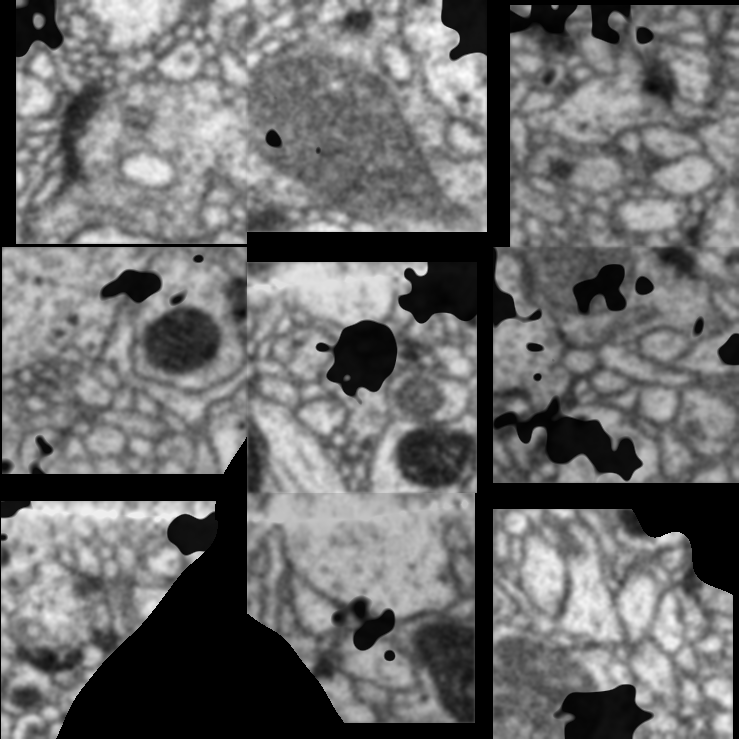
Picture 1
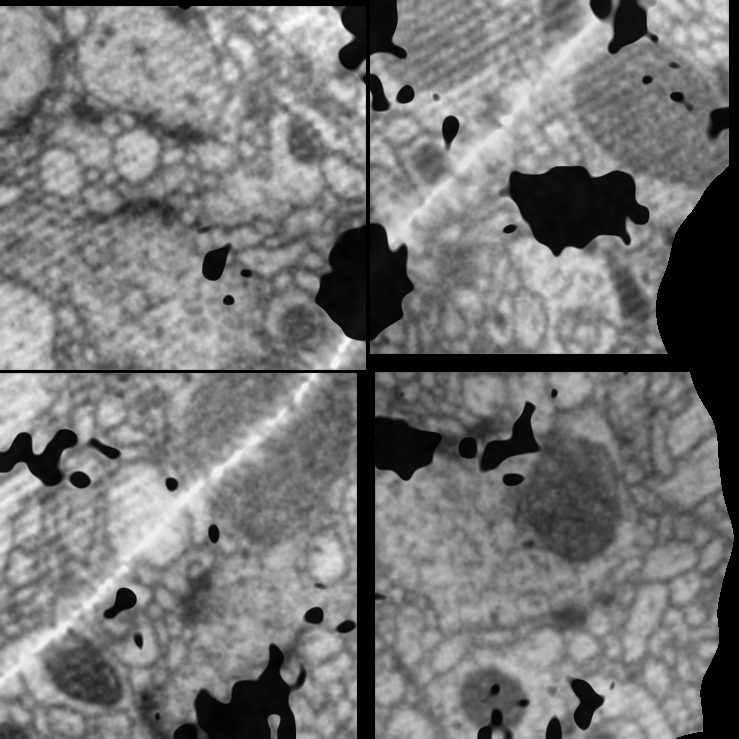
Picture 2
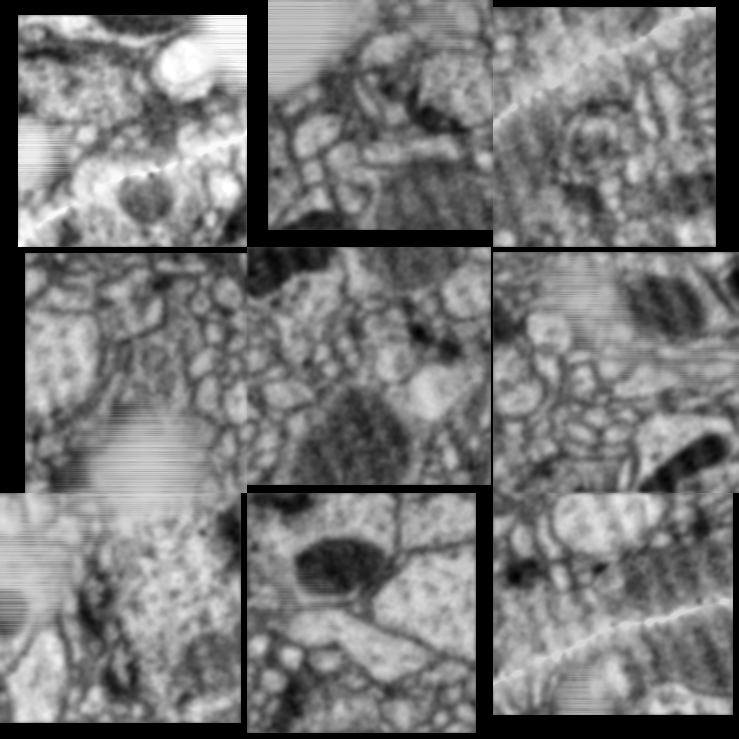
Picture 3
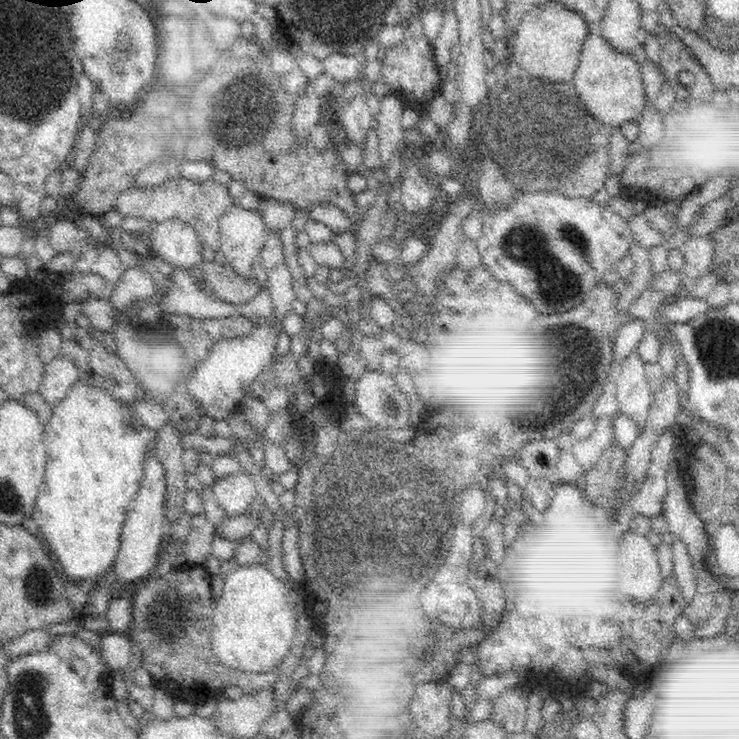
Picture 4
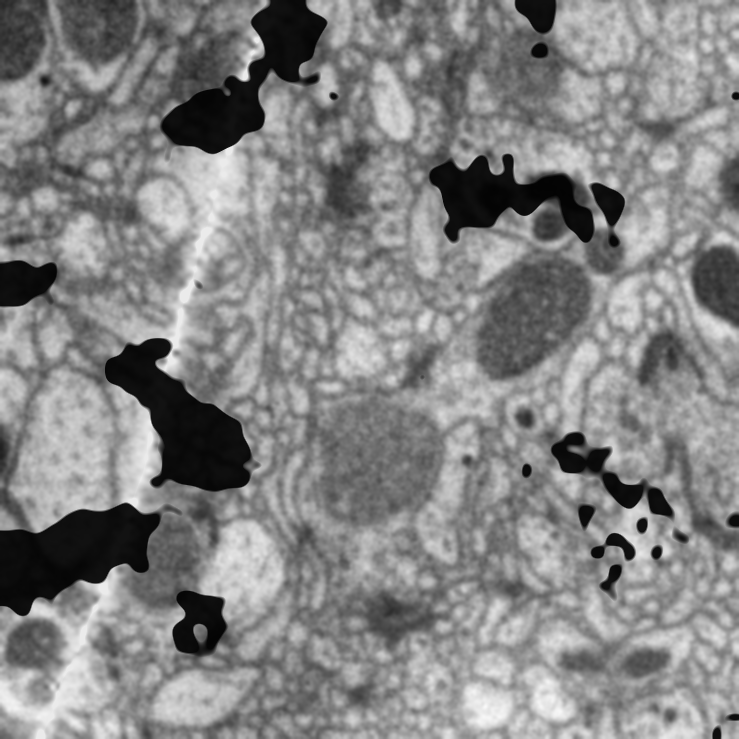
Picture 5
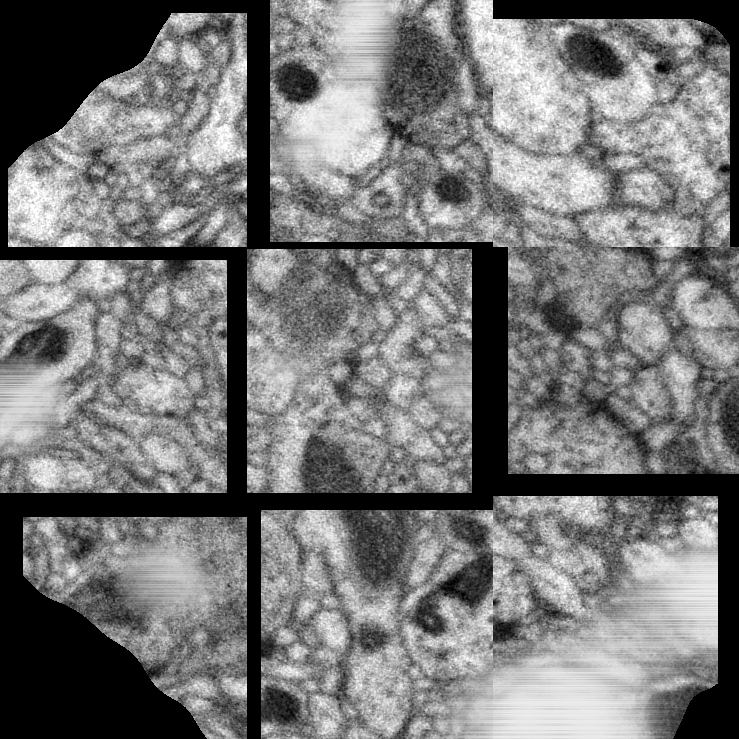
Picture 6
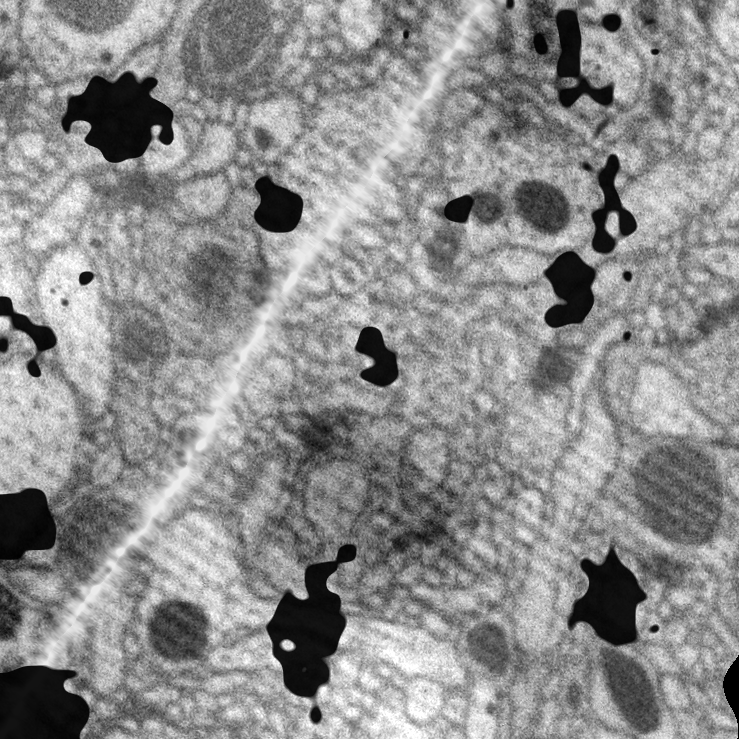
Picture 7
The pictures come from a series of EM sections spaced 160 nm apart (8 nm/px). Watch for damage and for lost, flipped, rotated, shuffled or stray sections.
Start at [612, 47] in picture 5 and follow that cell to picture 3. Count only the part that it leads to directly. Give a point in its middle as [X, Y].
[470, 291]

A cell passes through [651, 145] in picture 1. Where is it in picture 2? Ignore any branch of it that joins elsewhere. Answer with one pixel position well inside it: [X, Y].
[531, 325]

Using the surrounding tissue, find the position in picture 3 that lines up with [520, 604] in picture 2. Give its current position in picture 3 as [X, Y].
[108, 619]

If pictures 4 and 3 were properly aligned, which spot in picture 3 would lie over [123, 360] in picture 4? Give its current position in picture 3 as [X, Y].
[117, 380]

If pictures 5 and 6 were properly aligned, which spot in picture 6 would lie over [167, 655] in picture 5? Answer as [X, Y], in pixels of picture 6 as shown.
[332, 17]

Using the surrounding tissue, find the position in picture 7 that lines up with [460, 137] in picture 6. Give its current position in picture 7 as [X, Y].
[130, 456]

